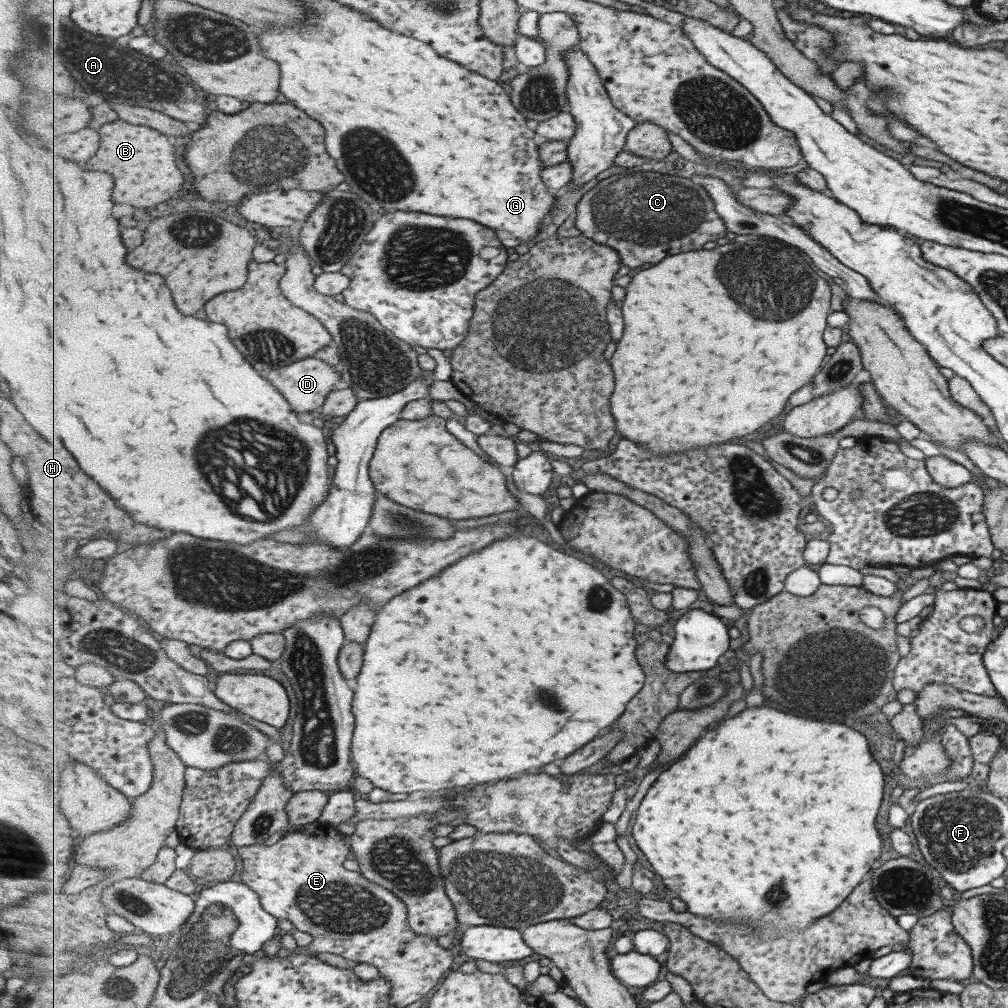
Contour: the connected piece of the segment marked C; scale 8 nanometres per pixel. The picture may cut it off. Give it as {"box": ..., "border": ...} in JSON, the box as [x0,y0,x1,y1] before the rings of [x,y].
{"box":[574,171,728,268],"border":[[[639,171],[637,174],[621,176],[615,174],[613,178],[601,180],[577,203],[574,217],[575,226],[581,234],[617,250],[623,264],[629,268],[639,268],[643,264],[659,264],[667,256],[701,250],[707,242],[725,238],[728,230],[707,188],[695,182],[693,178],[653,171]]]}

